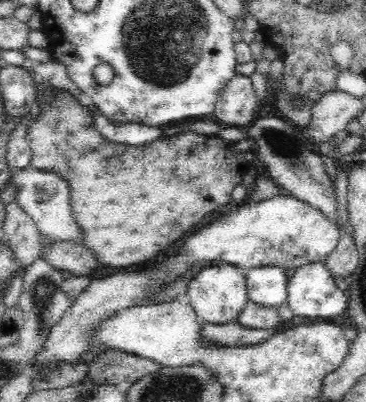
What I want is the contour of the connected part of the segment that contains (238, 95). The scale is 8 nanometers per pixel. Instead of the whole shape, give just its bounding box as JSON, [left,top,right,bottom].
[211,73,259,127]

